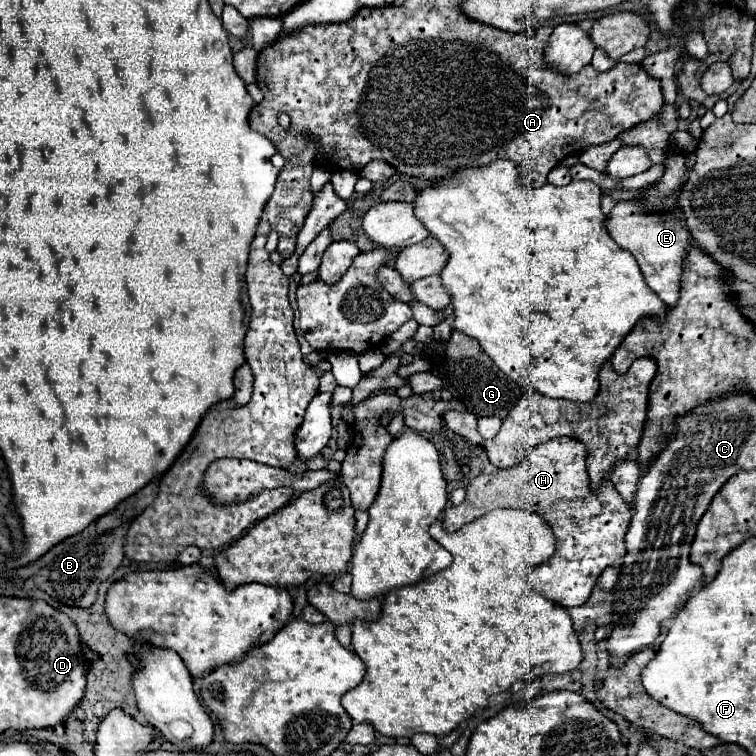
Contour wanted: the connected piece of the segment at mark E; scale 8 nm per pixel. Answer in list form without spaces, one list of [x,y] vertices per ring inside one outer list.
[[[620,200],[608,214],[608,232],[618,246],[624,250],[632,252],[644,278],[646,284],[662,298],[666,306],[676,306],[678,302],[678,292],[680,292],[680,280],[684,272],[684,258],[690,250],[690,230],[684,226],[682,218],[676,214],[664,214],[656,216],[650,214],[646,208],[638,204],[638,200]]]

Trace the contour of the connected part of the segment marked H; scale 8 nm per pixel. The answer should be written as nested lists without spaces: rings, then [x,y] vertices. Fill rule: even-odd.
[[[562,436],[536,446],[518,466],[510,470],[496,470],[470,480],[466,488],[466,500],[460,506],[450,506],[446,510],[442,520],[444,530],[456,532],[464,524],[484,516],[494,508],[540,511],[543,519],[548,520],[547,523],[553,523],[551,529],[556,536],[556,551],[548,562],[532,570],[530,584],[536,592],[564,608],[582,606],[604,568],[624,556],[624,530],[628,530],[632,516],[630,506],[624,504],[622,496],[608,480],[602,482],[598,492],[592,492],[586,456],[588,450],[584,444]],[[549,510],[570,510],[568,516],[572,518],[567,520],[563,514],[553,514]]]

